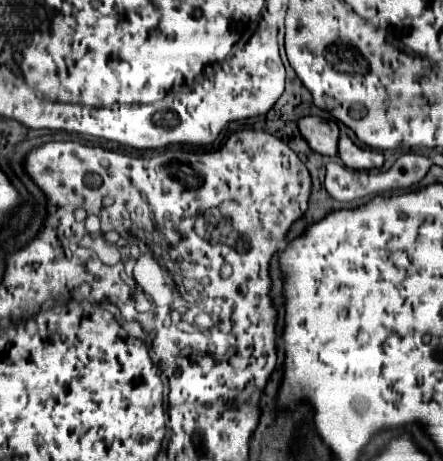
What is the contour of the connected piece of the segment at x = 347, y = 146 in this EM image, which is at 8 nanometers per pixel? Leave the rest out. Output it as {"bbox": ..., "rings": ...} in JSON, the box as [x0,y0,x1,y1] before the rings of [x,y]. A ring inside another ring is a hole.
{"bbox":[338,135,384,169],"rings":[[[340,135],[338,139],[338,157],[348,169],[374,169],[374,167],[382,167],[384,163],[380,151],[358,147],[346,135]]]}

